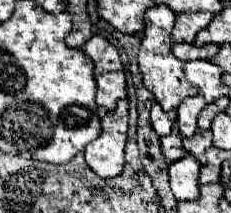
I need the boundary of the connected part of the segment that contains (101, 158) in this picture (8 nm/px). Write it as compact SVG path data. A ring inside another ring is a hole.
M120 100L114 110L110 110L102 118L102 132L100 136L86 146L86 162L88 166L100 176L100 178L114 178L122 172L124 166L124 144L126 144L126 132L128 132L128 100Z

